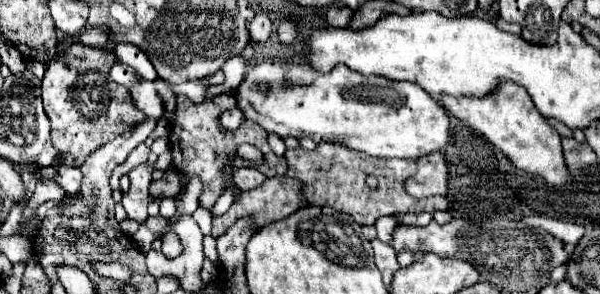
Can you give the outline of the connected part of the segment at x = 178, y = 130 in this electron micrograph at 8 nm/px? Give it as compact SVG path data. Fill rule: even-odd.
M177 95L177 111L175 111L175 125L171 125L169 131L169 141L171 141L171 153L173 153L173 165L179 173L187 175L187 179L191 175L199 175L203 181L203 193L199 197L201 207L205 209L213 209L215 201L219 199L221 191L223 191L223 181L221 181L221 167L225 157L229 157L231 153L235 153L235 147L239 143L249 143L255 145L257 149L261 149L263 155L269 153L269 145L267 145L267 131L225 131L219 125L219 113L225 109L225 99L231 97L217 97L217 101L207 99L201 105L191 103L185 95ZM215 111L219 111L215 115ZM253 135L253 137L249 137Z

